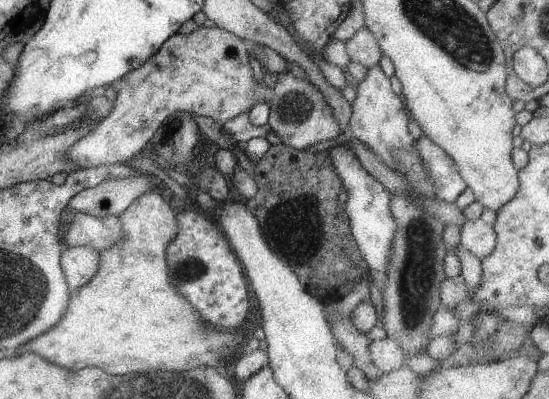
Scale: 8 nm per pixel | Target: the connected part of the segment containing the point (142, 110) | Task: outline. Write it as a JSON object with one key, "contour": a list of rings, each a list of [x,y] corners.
{"contour":[[[201,25],[190,34],[178,31],[141,67],[131,70],[116,82],[118,94],[112,110],[102,118],[94,131],[83,136],[67,150],[65,159],[72,159],[79,168],[100,167],[102,164],[117,162],[123,164],[126,159],[147,146],[160,123],[171,113],[182,111],[208,116],[223,124],[240,113],[250,112],[258,101],[269,97],[270,89],[262,80],[259,83],[254,80],[249,56],[249,43],[216,25],[213,27]]]}

